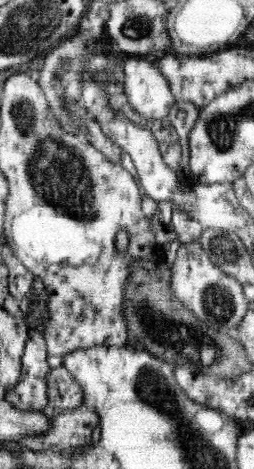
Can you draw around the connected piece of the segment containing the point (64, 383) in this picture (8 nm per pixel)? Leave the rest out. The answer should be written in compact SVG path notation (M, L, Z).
M64 365L50 369L46 377L46 392L48 392L48 407L44 407L42 413L51 418L78 407L85 395L78 380L74 380L74 376Z

